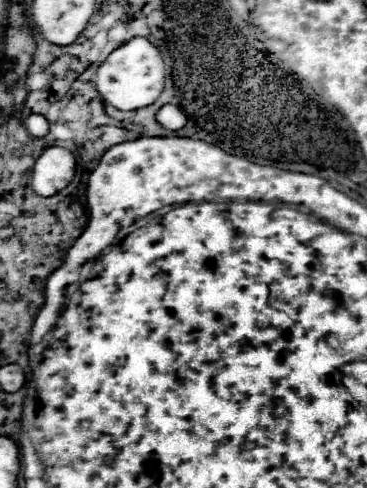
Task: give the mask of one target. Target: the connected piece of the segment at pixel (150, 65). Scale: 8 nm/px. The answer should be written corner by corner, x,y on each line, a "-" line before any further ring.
134,37
116,51
112,51
108,59
98,67
96,89
102,99
112,107
132,111
146,107
158,99
158,95
164,91
164,75
166,71
158,49
148,39

